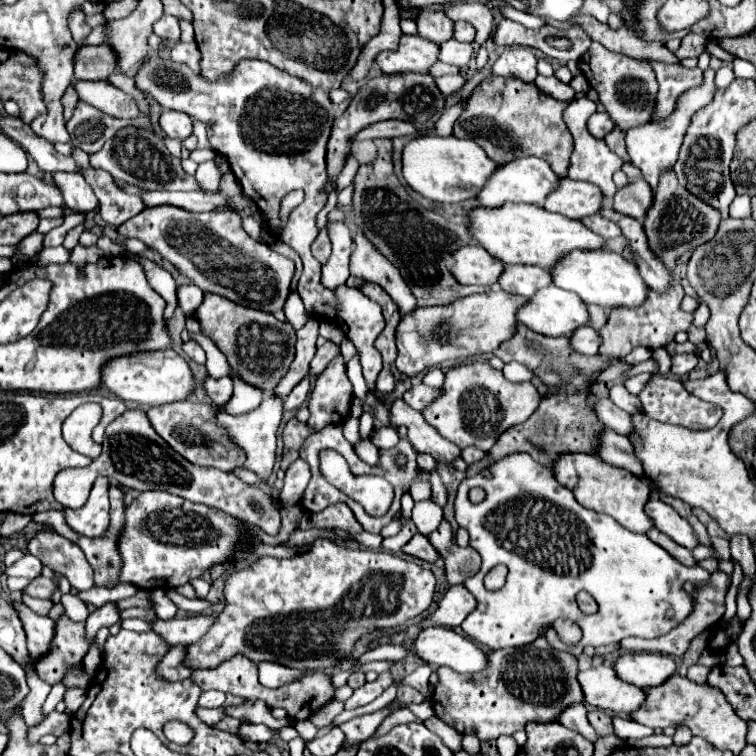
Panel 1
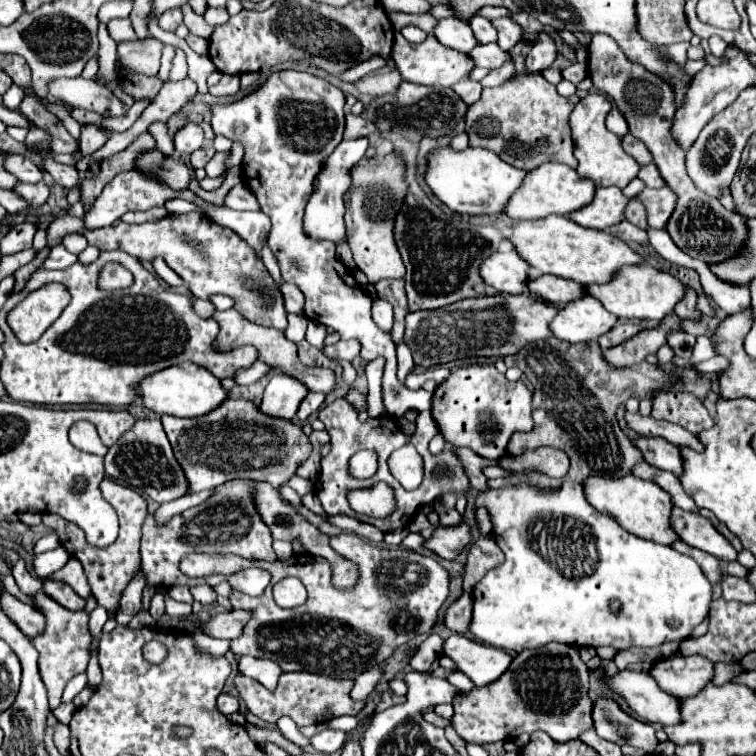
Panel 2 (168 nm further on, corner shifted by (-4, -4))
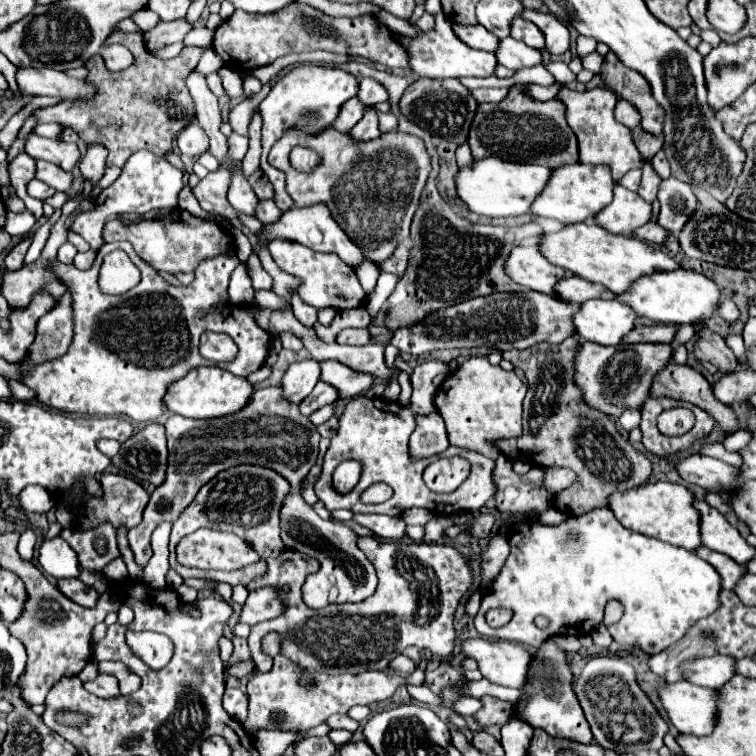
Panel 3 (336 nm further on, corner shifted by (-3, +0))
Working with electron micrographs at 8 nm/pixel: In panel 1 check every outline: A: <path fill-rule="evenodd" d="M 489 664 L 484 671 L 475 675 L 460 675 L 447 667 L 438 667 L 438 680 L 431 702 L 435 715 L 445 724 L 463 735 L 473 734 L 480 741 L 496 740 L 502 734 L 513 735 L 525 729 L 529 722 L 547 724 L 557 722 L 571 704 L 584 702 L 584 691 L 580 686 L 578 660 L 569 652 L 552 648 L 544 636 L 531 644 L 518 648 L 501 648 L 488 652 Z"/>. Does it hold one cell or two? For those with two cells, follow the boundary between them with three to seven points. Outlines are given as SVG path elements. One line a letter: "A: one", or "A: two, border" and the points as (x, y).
A: one

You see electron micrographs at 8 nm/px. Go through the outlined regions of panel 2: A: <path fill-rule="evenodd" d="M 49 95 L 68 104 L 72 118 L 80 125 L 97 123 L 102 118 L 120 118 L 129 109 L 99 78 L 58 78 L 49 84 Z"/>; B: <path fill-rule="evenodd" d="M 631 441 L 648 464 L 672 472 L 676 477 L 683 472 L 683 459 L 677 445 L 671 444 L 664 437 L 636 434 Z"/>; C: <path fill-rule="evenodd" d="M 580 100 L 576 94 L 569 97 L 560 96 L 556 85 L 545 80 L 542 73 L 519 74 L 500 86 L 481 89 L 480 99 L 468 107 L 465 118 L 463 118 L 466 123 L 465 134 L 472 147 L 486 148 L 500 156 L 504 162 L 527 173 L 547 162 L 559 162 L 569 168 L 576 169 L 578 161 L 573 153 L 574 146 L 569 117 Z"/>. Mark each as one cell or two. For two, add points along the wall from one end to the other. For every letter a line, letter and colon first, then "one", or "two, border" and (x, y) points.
A: two, border (72, 109), (76, 107), (94, 111), (102, 117)
B: one
C: one

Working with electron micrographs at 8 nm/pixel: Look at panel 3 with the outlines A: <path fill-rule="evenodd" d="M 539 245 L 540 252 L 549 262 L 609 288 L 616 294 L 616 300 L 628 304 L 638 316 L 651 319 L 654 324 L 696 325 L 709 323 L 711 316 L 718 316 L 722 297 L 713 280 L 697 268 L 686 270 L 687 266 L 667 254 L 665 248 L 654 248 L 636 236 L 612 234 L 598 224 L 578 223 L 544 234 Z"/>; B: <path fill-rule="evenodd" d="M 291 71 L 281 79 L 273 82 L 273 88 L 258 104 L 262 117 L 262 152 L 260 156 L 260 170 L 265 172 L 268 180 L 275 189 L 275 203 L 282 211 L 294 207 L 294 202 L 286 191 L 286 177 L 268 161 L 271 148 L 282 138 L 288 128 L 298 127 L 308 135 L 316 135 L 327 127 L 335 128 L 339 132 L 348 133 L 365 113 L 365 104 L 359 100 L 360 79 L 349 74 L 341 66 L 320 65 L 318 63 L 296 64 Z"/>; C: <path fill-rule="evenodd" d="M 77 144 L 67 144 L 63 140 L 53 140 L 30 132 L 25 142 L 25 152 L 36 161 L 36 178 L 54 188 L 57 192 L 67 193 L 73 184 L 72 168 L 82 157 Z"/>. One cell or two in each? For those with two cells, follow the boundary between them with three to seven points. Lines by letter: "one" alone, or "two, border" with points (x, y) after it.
A: two, border (683, 265), (668, 271), (655, 271), (648, 275), (643, 275), (627, 291), (616, 295)
B: two, border (356, 97), (347, 99), (341, 105), (331, 124), (332, 126)
C: two, border (36, 161), (38, 159), (50, 161), (71, 171)

